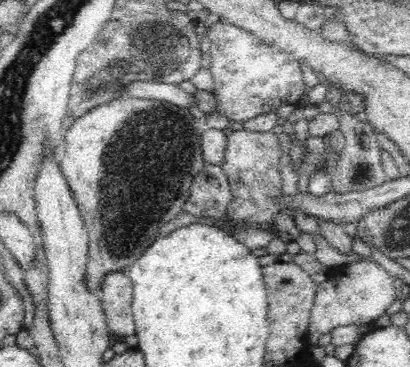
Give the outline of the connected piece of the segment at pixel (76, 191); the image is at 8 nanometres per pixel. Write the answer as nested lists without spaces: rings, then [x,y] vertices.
[[[126,96],[115,98],[115,100],[107,102],[107,104],[101,104],[101,106],[93,108],[93,110],[89,110],[89,112],[81,116],[79,120],[74,120],[71,127],[66,130],[63,150],[58,156],[59,167],[61,167],[63,176],[67,179],[67,183],[69,183],[69,189],[71,189],[71,193],[73,193],[75,201],[77,201],[81,217],[85,224],[84,228],[87,229],[87,234],[89,235],[87,270],[85,270],[85,287],[89,287],[89,291],[99,294],[102,282],[110,272],[126,272],[126,267],[133,265],[143,252],[145,252],[146,248],[151,246],[151,242],[157,238],[159,228],[180,215],[183,204],[185,204],[189,196],[195,175],[205,164],[201,151],[202,132],[200,121],[191,114],[188,108],[180,108],[179,106],[159,100],[144,100]]]

